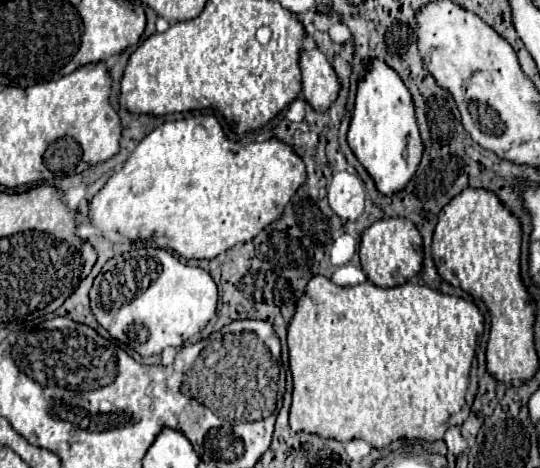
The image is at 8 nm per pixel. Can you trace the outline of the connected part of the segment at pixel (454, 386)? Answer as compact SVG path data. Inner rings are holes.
M402 216L380 218L362 232L360 262L362 262L362 270L370 282L362 282L356 286L338 286L330 278L316 276L316 278L310 278L304 298L300 298L300 302L296 302L296 314L292 316L292 322L288 324L288 354L290 354L290 372L292 372L292 382L294 382L292 406L290 406L290 428L312 432L322 438L334 438L340 442L360 438L374 448L384 448L390 442L400 440L400 438L410 438L410 440L422 438L422 440L430 440L430 442L442 440L444 432L450 426L460 426L470 414L470 406L466 404L468 374L470 374L470 364L474 360L474 348L478 342L478 334L484 330L484 316L480 314L480 310L476 308L474 302L468 302L458 296L442 294L424 284L408 282L412 276L418 276L420 268L422 268L422 238L420 238L416 226Z

